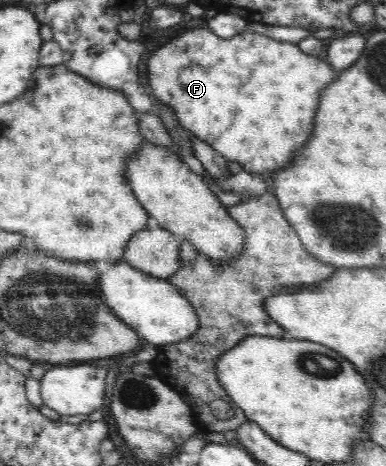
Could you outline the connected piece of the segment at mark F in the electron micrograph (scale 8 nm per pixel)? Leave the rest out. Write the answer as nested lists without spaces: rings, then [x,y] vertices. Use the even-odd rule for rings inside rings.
[[[197,28],[197,30],[189,30],[189,32],[169,40],[169,42],[165,42],[158,49],[147,60],[148,78],[151,87],[151,93],[148,94],[151,94],[154,102],[160,101],[161,104],[171,107],[179,120],[179,125],[189,132],[190,136],[197,136],[197,139],[205,141],[211,147],[217,146],[217,152],[223,154],[228,161],[237,161],[242,166],[243,171],[255,172],[255,174],[277,172],[277,170],[291,164],[293,156],[299,154],[299,150],[305,146],[305,142],[309,140],[309,136],[313,132],[313,120],[315,120],[315,112],[319,108],[321,90],[327,86],[327,82],[331,84],[339,76],[339,72],[335,72],[331,66],[327,66],[327,62],[323,62],[317,55],[309,56],[302,52],[298,43],[273,40],[250,30],[237,34],[233,38],[223,38],[221,40],[221,37],[217,36],[211,29]]]

